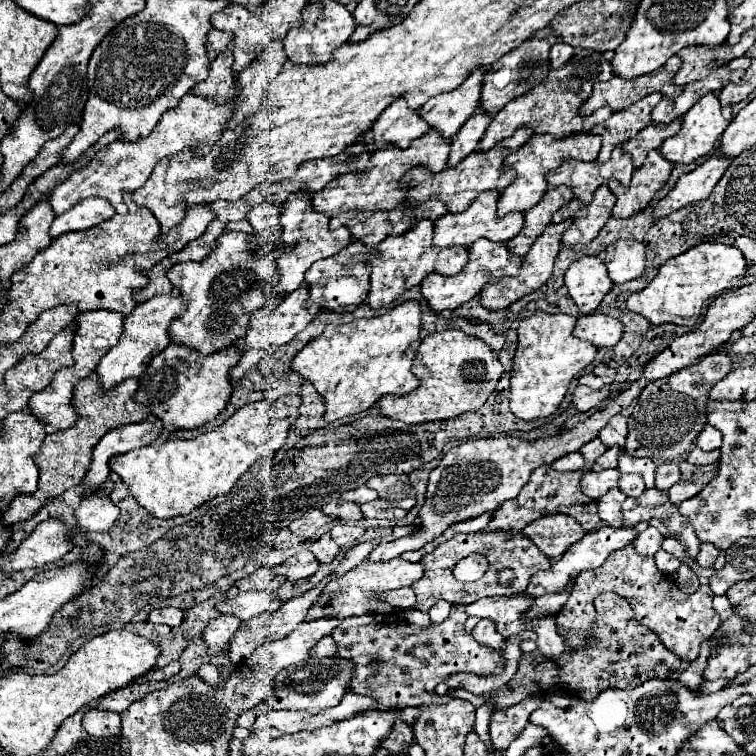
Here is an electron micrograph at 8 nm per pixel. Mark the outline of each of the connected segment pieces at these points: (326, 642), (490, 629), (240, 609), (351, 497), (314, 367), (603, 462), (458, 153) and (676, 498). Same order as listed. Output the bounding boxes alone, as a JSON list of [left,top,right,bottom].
[[312,637,336,657],[472,619,504,651],[216,591,284,621],[340,485,378,505],[292,301,420,423],[594,447,620,471],[448,113,490,167],[670,461,718,505]]

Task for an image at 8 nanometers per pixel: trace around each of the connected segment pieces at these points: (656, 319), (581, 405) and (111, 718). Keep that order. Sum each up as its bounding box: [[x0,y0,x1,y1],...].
[[628,243,746,325],[572,385,610,413],[84,709,120,737]]

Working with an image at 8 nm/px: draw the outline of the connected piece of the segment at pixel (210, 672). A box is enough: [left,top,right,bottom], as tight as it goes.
[198,665,224,687]

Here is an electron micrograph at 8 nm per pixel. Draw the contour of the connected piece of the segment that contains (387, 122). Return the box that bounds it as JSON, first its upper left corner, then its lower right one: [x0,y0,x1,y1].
[360,99,428,153]

